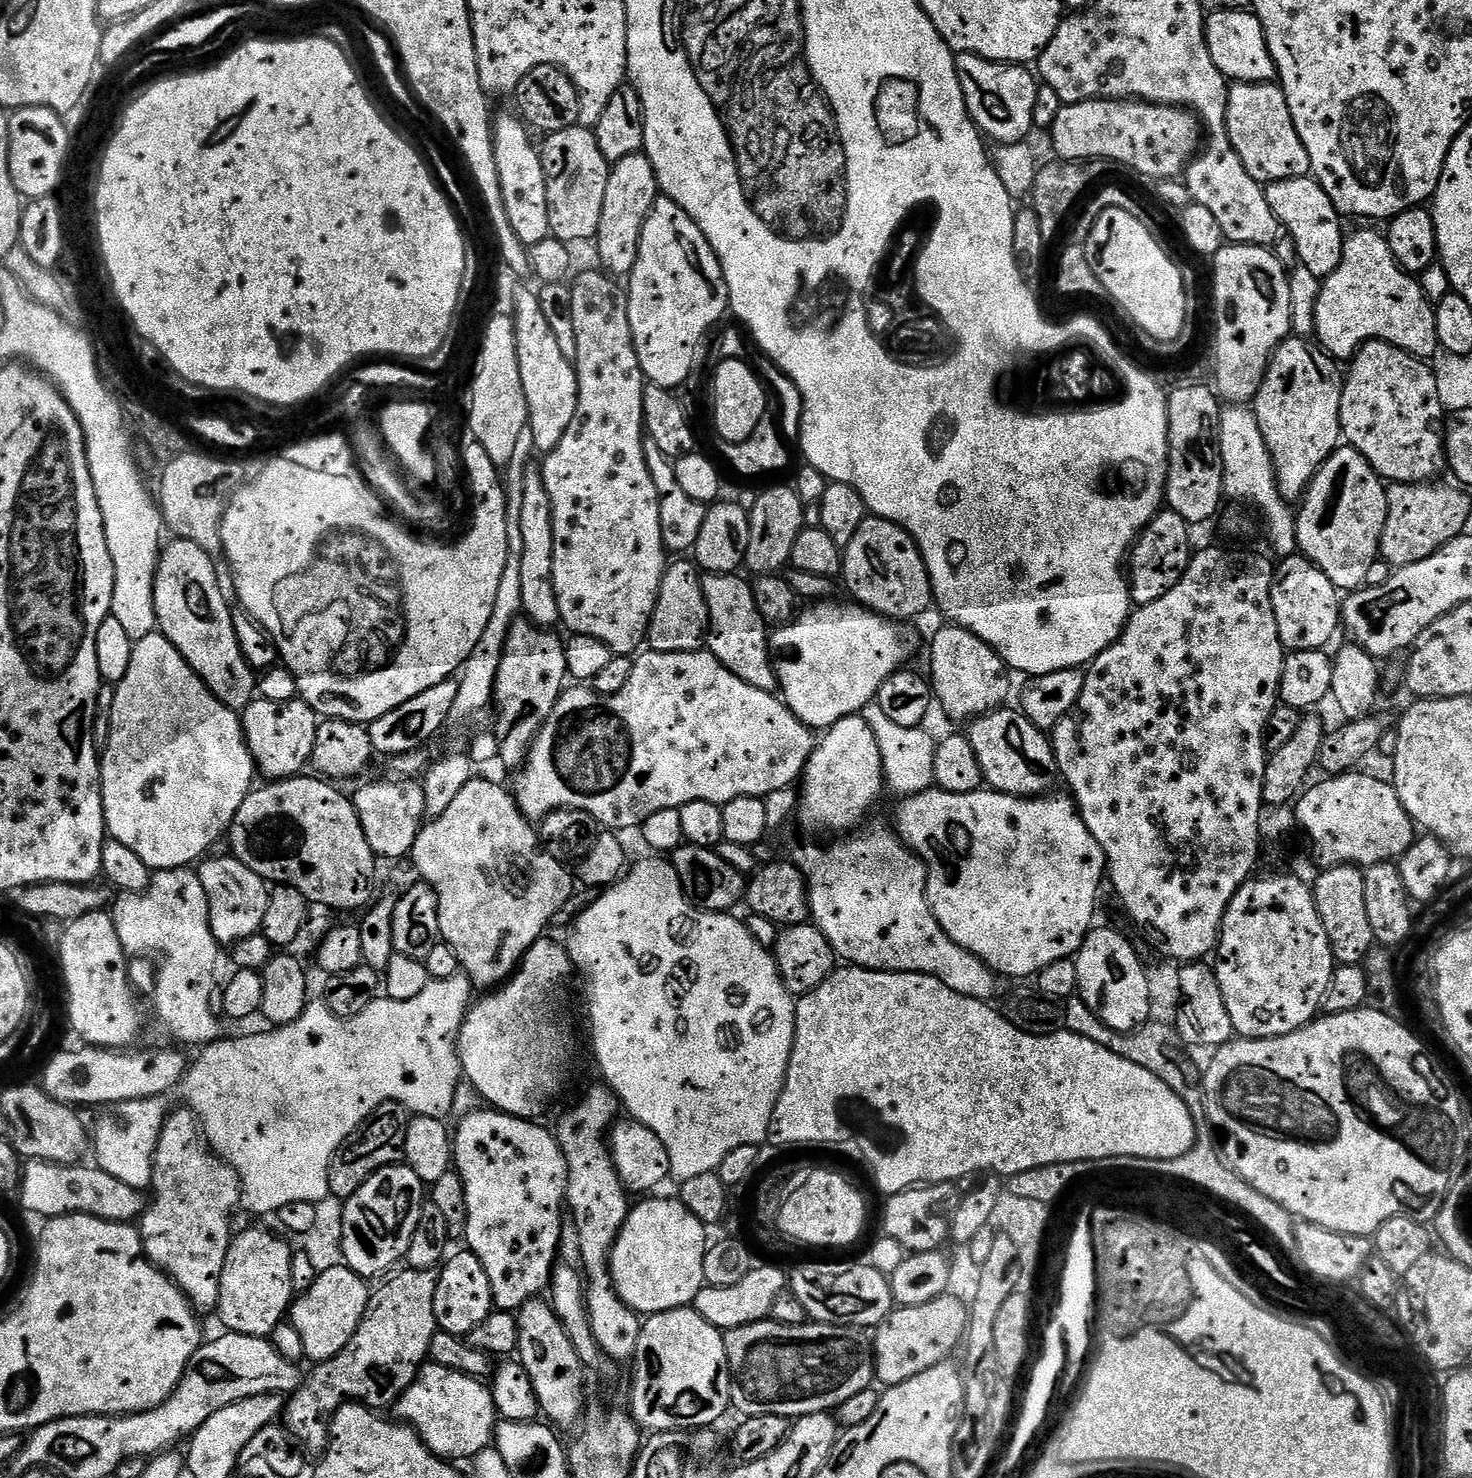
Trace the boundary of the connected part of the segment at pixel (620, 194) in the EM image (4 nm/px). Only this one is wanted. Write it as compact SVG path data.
M643 152L630 154L630 158L622 158L611 165L606 182L606 202L602 202L602 222L598 222L598 234L594 241L596 256L600 259L599 267L613 278L627 278L634 270L634 262L638 262L638 246L642 238L644 219L650 214L658 195L658 185L654 166L650 158Z

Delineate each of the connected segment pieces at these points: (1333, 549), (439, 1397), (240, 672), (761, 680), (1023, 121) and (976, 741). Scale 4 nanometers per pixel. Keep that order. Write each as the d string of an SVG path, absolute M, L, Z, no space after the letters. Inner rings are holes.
M1341 446L1318 470L1296 512L1296 547L1310 562L1314 562L1334 582L1334 586L1351 594L1365 587L1364 579L1370 566L1380 556L1380 539L1386 526L1388 489L1385 481L1372 469L1370 462L1357 448Z
M431 1362L421 1367L412 1385L400 1395L394 1405L395 1412L395 1419L413 1428L420 1435L420 1441L445 1462L471 1461L482 1449L493 1443L498 1423L491 1387L483 1379Z
M172 538L163 545L154 578L156 627L227 708L242 710L257 699L258 676L238 646L232 608L220 589L212 560L202 546L194 546L189 540Z
M733 574L730 576L713 576L705 575L702 579L702 594L706 598L706 610L708 611L708 623L710 625L706 637L706 648L714 654L714 658L718 658L718 662L722 662L722 666L726 666L726 670L730 670L738 678L742 678L742 682L750 682L750 686L758 686L758 690L766 690L767 692L775 693L778 685L776 682L776 670L774 667L774 653L770 647L770 628L764 623L762 614L758 614L758 606L754 606L754 594L752 593L751 583L746 579L743 580L743 575Z
M969 52L956 56L956 73L962 86L968 115L972 117L981 133L989 141L994 140L997 145L1027 141L1028 131L1033 131L1032 115L1038 80L1028 71L1024 66L1000 64L996 60L987 60Z
M1008 706L1001 707L995 712L987 712L984 716L978 716L967 725L966 735L970 746L974 746L974 754L978 754L978 766L982 766L984 783L993 792L1004 792L1008 796L1023 796L1025 798L1039 798L1049 795L1052 788L1058 784L1056 770L1056 755L1052 749L1052 741L1045 729L1034 726L1030 718L1026 718L1023 712L1013 710Z

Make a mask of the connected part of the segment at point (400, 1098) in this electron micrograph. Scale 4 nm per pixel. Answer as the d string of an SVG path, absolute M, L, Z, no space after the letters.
M457 974L441 980L429 979L426 990L417 994L406 1002L398 1002L387 998L377 998L362 1010L362 1014L352 1016L348 1020L338 1018L322 1002L310 1002L304 1007L304 1013L294 1022L273 1027L272 1032L256 1032L253 1036L232 1036L229 1040L219 1038L212 1044L201 1047L194 1059L187 1065L184 1073L182 1089L184 1088L183 1103L187 1105L193 1116L207 1147L216 1156L236 1172L240 1179L240 1203L241 1209L253 1212L256 1216L275 1214L278 1206L286 1206L290 1202L310 1202L319 1205L320 1200L329 1199L328 1190L328 1164L332 1156L342 1146L342 1142L359 1128L361 1122L377 1108L379 1104L395 1104L401 1109L409 1108L412 1116L443 1117L443 1112L452 1108L456 1100L456 1087L462 1084L462 1069L460 1066L460 1053L458 1051L458 1037L464 1016L473 1003L474 985L469 976Z

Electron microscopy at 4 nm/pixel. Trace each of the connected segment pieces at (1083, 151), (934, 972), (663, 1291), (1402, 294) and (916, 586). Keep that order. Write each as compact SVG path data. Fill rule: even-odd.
M1087 100L1086 102L1078 102L1077 104L1065 104L1058 110L1058 118L1054 118L1050 129L1052 135L1052 148L1056 151L1055 155L1061 160L1107 160L1113 165L1125 164L1128 168L1133 168L1136 172L1141 172L1144 176L1149 176L1153 182L1161 182L1166 180L1176 180L1183 177L1187 173L1188 165L1196 159L1202 148L1202 125L1196 119L1193 113L1187 108L1174 108L1171 104L1148 104L1144 100Z
M870 824L855 834L845 835L841 839L844 840L841 844L828 844L825 848L819 848L816 844L804 844L801 848L793 850L790 860L792 864L800 869L803 879L806 881L808 915L811 923L815 924L819 932L826 938L826 942L830 944L833 951L836 952L837 957L845 965L857 968L871 968L874 972L913 972L914 974L926 974L930 978L938 978L938 982L942 982L942 986L950 986L950 990L954 990L966 998L986 1001L995 997L998 992L996 991L996 983L998 983L996 973L991 968L986 967L974 954L970 954L962 946L954 943L944 933L942 926L934 918L932 905L928 899L928 865L915 852L905 847L903 841L889 825L887 828L884 824Z
M644 1198L640 1205L633 1207L628 1215L624 1218L619 1232L616 1233L610 1245L610 1271L612 1273L612 1286L620 1295L620 1301L627 1308L632 1309L637 1314L651 1314L654 1312L665 1312L666 1310L674 1310L675 1308L687 1308L695 1301L696 1295L701 1288L705 1287L704 1282L704 1253L706 1251L706 1239L704 1240L704 1232L706 1225L698 1218L694 1218L694 1214L690 1214L690 1210L686 1210L686 1206L680 1203L679 1199L672 1200L648 1200L652 1198Z
M1364 226L1361 232L1347 237L1342 250L1342 262L1334 274L1323 277L1320 293L1316 299L1315 339L1321 348L1337 362L1351 361L1363 344L1372 340L1385 340L1412 356L1429 358L1438 352L1438 330L1436 329L1436 309L1428 300L1419 279L1411 272L1405 272L1388 245L1387 235L1375 232L1375 227Z
M869 515L858 526L858 534L850 538L850 542L842 550L842 581L852 591L851 599L865 607L869 612L877 612L893 622L911 621L911 616L920 616L929 607L933 607L932 583L924 565L918 546L912 541L912 536L899 528L893 520L883 520L881 516Z

